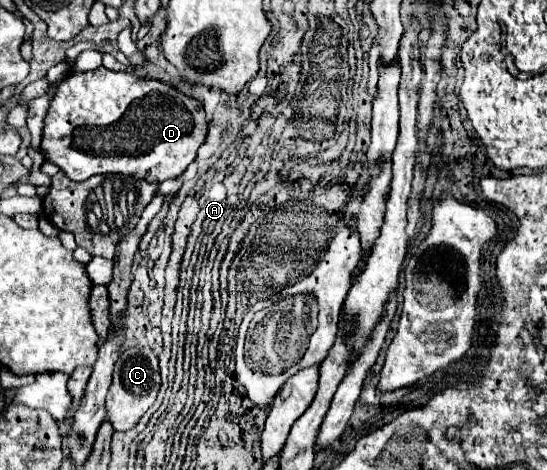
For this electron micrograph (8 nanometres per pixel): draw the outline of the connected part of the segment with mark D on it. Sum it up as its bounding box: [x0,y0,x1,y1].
[43,67,207,183]

